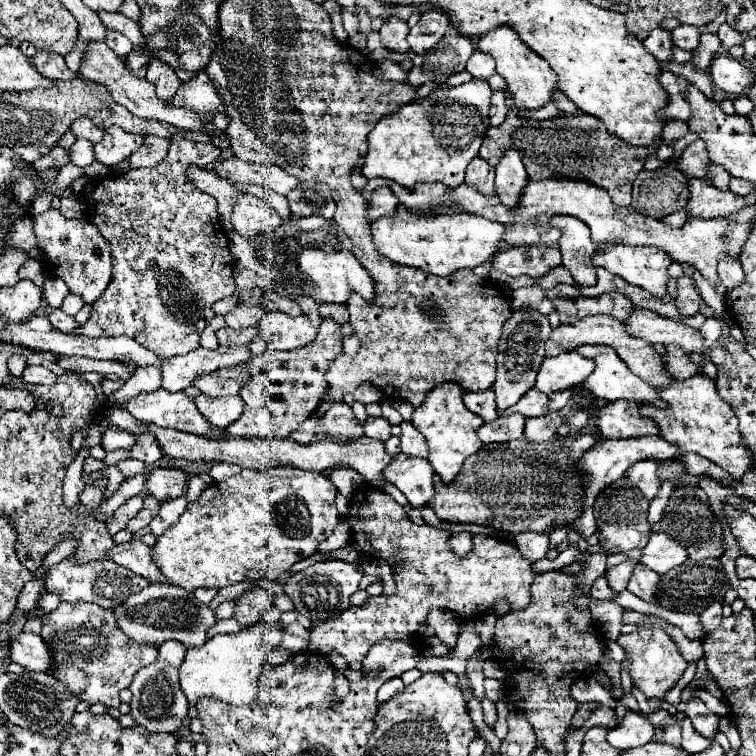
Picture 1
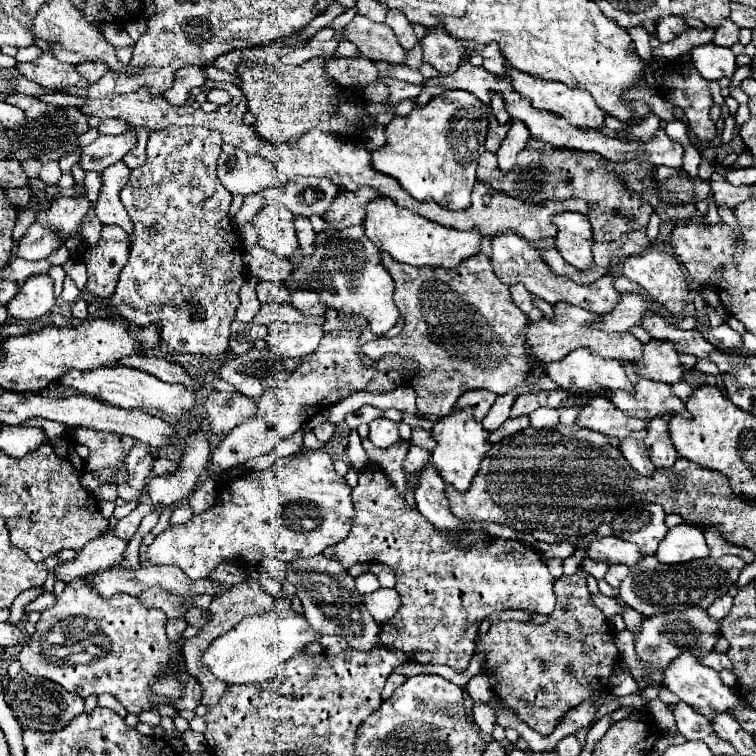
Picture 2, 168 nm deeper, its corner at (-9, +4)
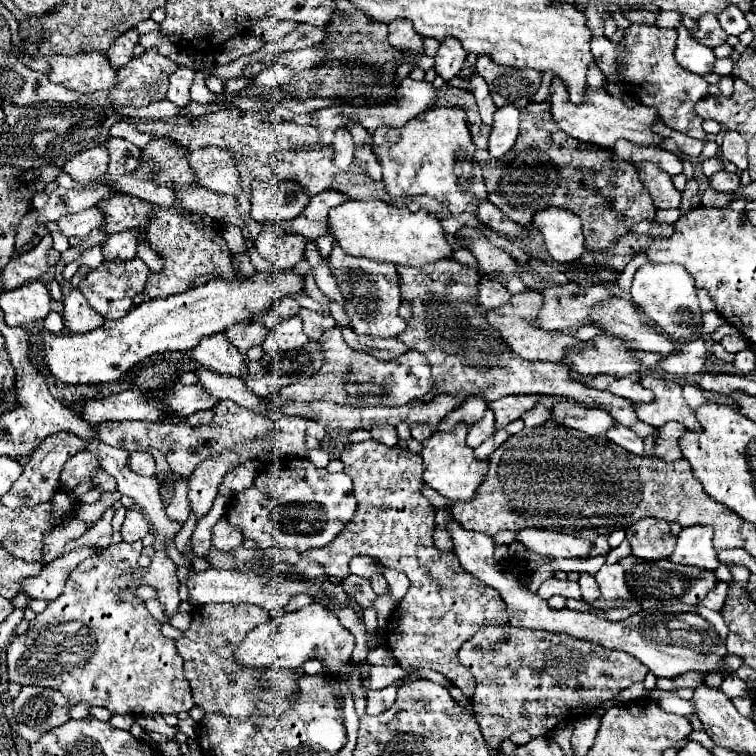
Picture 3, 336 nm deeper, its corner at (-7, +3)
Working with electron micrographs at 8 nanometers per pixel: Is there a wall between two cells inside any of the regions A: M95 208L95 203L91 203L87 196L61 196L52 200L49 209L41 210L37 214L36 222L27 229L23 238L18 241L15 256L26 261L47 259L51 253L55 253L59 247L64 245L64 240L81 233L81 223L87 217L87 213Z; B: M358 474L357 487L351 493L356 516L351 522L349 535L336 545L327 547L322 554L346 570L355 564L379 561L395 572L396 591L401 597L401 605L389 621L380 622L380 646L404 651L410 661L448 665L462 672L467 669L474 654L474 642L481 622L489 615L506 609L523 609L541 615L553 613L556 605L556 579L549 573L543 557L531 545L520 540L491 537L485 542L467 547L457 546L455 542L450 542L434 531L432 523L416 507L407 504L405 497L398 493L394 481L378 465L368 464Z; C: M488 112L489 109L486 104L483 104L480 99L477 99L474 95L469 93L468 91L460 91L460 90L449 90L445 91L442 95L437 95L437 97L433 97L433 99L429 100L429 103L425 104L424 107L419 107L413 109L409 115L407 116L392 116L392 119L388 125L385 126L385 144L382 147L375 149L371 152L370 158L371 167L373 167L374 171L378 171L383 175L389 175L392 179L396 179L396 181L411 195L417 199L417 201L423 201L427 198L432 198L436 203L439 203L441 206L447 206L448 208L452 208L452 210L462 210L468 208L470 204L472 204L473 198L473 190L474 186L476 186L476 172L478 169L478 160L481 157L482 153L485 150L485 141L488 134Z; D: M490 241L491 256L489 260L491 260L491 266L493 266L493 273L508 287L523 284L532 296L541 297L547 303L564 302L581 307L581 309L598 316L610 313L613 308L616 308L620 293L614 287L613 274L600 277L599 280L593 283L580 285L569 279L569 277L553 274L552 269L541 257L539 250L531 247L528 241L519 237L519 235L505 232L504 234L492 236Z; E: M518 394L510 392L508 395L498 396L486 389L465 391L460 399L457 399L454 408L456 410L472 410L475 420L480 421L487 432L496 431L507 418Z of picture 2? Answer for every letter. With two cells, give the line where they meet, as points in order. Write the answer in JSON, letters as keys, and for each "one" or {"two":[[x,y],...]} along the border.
{"A":{"two":[[36,222],[49,228],[54,228],[57,235],[63,241]]},"B":"one","C":"one","D":"one","E":{"two":[[497,395],[488,409],[480,422]]}}

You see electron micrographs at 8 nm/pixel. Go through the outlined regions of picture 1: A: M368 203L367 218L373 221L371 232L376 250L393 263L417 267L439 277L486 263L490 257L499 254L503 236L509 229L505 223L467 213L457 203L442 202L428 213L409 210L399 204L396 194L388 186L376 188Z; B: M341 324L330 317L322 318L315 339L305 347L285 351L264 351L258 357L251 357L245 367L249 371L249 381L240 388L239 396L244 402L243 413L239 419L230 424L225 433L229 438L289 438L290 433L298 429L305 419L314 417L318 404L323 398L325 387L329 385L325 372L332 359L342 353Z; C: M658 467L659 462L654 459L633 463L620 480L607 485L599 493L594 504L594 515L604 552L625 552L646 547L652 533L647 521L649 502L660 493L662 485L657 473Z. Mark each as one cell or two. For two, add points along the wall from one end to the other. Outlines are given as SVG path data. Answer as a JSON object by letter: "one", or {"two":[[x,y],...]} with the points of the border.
{"A":{"two":[[399,204],[393,215],[379,216],[373,221]]},"B":"one","C":{"two":[[626,474],[636,488],[648,502]]}}

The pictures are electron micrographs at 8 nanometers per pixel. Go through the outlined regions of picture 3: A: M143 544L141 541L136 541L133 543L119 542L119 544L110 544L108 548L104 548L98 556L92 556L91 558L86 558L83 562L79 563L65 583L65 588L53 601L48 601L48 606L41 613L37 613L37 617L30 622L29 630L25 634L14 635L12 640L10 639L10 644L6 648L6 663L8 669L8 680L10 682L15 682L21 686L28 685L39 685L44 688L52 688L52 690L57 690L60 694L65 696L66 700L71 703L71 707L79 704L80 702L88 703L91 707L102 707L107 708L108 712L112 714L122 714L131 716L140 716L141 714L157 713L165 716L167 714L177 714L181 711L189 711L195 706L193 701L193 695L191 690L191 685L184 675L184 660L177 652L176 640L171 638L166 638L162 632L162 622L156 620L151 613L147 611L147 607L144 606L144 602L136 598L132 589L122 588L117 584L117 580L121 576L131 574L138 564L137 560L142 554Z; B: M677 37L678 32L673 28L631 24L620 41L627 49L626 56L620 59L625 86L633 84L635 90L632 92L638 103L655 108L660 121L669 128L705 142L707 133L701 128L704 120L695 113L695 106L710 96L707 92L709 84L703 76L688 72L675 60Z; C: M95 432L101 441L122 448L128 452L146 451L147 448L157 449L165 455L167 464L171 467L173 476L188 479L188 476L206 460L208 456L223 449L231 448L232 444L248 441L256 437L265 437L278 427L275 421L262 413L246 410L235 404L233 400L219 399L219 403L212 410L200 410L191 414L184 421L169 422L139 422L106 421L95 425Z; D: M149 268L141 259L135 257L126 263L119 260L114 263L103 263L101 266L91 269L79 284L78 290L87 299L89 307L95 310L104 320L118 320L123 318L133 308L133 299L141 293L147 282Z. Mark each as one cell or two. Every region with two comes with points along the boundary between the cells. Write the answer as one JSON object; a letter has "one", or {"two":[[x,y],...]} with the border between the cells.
{"A":"one","B":"one","C":{"two":[[212,410],[211,420],[203,425],[192,427],[186,425],[184,421]]},"D":"one"}

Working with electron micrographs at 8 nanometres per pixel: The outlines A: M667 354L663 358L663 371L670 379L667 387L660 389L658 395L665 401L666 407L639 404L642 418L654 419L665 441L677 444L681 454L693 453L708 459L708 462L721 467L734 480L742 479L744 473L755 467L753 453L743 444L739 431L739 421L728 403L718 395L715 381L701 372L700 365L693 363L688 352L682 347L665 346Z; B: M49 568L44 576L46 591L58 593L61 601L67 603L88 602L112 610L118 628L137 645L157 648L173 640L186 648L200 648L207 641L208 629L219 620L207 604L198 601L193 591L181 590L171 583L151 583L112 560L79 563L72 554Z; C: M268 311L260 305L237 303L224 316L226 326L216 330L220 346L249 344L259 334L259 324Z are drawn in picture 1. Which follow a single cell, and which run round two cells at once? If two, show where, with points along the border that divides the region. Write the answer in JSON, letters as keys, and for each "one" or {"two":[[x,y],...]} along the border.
{"A":{"two":[[666,365],[667,370],[677,378],[687,378],[701,372]]},"B":{"two":[[151,584],[147,584],[138,592],[130,594],[110,609]]},"C":{"two":[[226,326],[231,328],[258,326]]}}

